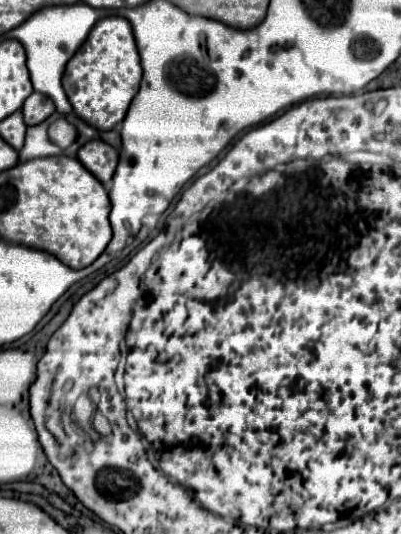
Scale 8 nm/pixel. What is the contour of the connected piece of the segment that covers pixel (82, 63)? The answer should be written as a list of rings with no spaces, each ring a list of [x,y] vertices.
[[[124,17],[100,19],[76,55],[68,61],[62,87],[76,115],[98,131],[112,131],[124,121],[130,101],[140,89],[142,65],[134,43],[132,27]]]

